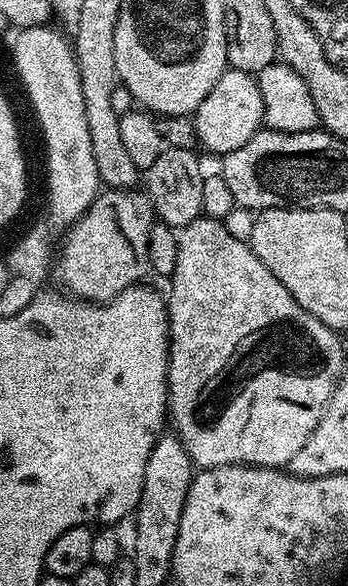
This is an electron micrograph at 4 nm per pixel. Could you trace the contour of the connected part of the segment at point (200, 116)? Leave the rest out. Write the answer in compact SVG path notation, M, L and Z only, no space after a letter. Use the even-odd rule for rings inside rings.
M228 68L216 80L212 92L204 96L204 100L194 111L192 119L197 130L197 141L206 150L217 156L225 156L236 152L252 136L264 126L264 100L260 96L260 88L255 75Z

